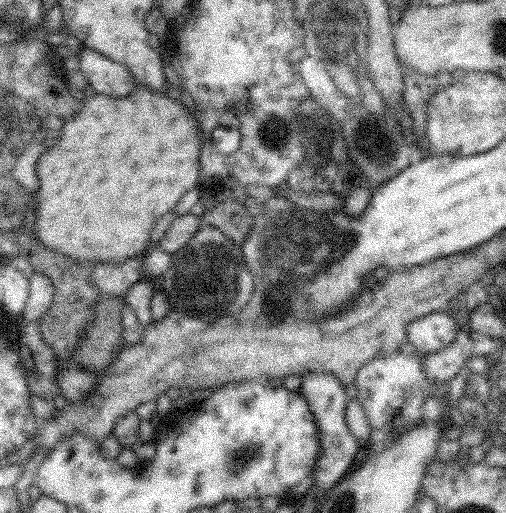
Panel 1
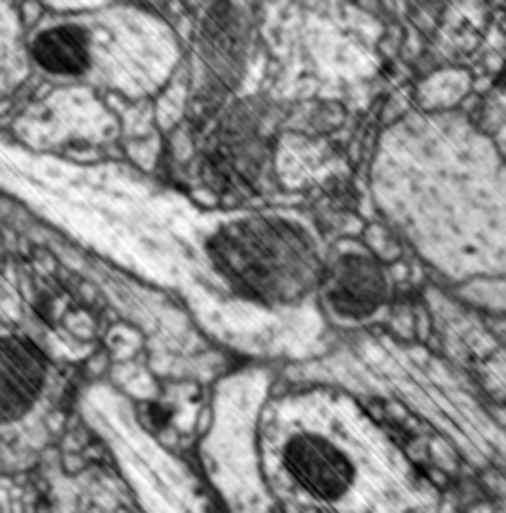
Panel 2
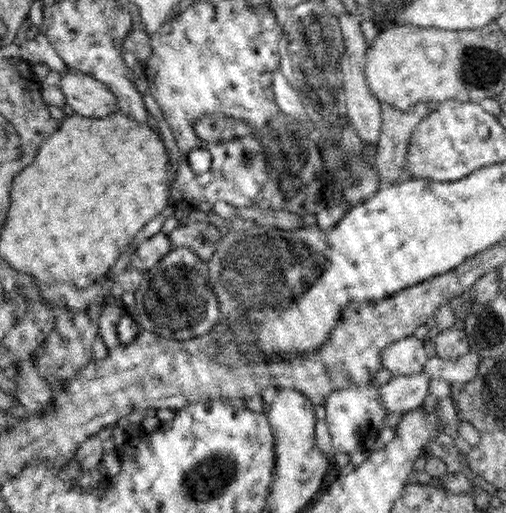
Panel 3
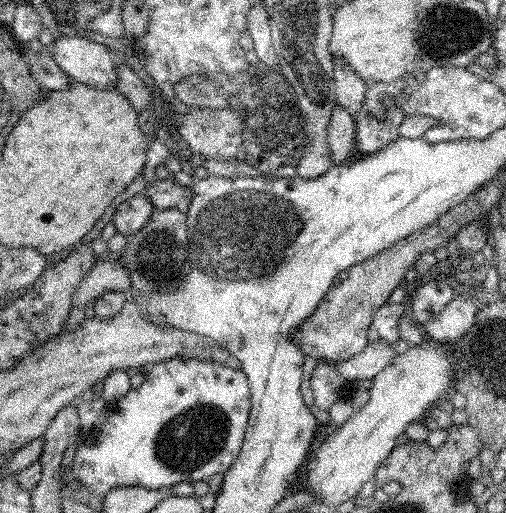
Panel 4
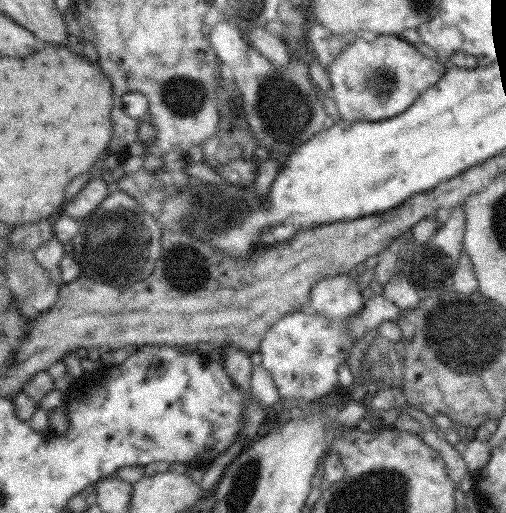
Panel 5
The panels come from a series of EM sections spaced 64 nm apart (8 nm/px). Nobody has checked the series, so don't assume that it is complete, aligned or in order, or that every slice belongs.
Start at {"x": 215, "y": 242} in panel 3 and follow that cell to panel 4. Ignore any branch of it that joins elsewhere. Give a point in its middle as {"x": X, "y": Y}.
{"x": 168, "y": 194}

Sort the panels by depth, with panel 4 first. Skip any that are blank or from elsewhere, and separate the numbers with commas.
4, 2, 3, 1, 5

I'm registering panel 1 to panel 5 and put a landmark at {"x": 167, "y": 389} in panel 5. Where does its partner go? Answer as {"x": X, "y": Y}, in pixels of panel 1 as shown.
{"x": 259, "y": 424}

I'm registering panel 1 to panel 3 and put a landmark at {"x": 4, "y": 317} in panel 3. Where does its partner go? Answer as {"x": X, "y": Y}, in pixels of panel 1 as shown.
{"x": 34, "y": 301}

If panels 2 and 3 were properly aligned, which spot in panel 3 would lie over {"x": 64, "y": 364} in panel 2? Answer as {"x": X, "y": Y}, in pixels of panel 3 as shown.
{"x": 463, "y": 382}

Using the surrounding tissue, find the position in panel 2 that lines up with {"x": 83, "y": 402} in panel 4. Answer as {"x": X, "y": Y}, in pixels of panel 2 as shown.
{"x": 429, "y": 433}

